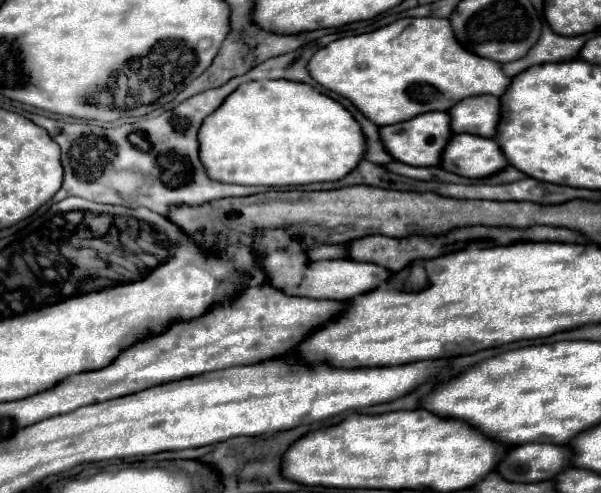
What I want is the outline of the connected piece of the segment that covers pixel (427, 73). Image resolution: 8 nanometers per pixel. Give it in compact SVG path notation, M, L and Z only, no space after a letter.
M406 17L372 33L332 41L310 59L308 71L322 87L348 97L378 127L408 121L428 111L448 111L452 105L456 105L456 101L462 101L464 97L502 97L512 83L512 77L502 71L500 63L478 57L476 53L464 49L456 41L450 21L438 17Z

